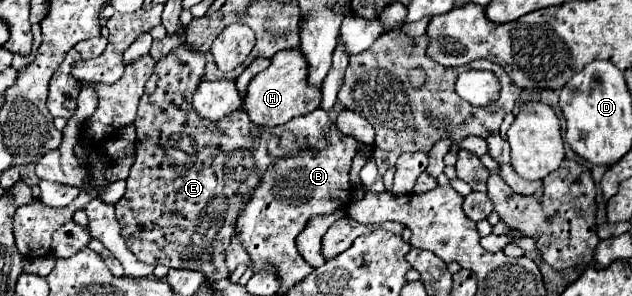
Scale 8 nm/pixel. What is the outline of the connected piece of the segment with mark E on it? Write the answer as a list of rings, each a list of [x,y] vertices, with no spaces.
[[[187,44],[177,46],[167,56],[157,60],[151,78],[145,84],[145,94],[135,118],[135,166],[127,178],[125,196],[115,206],[121,224],[121,236],[129,250],[145,264],[163,264],[167,268],[185,268],[205,274],[207,280],[229,278],[223,250],[229,246],[235,232],[235,218],[243,202],[251,198],[263,170],[283,154],[295,154],[305,148],[323,148],[323,134],[329,130],[329,116],[325,110],[315,110],[307,116],[293,118],[281,126],[257,126],[243,110],[229,114],[223,122],[207,122],[191,110],[195,80],[201,80],[205,70],[203,54],[195,54]]]

